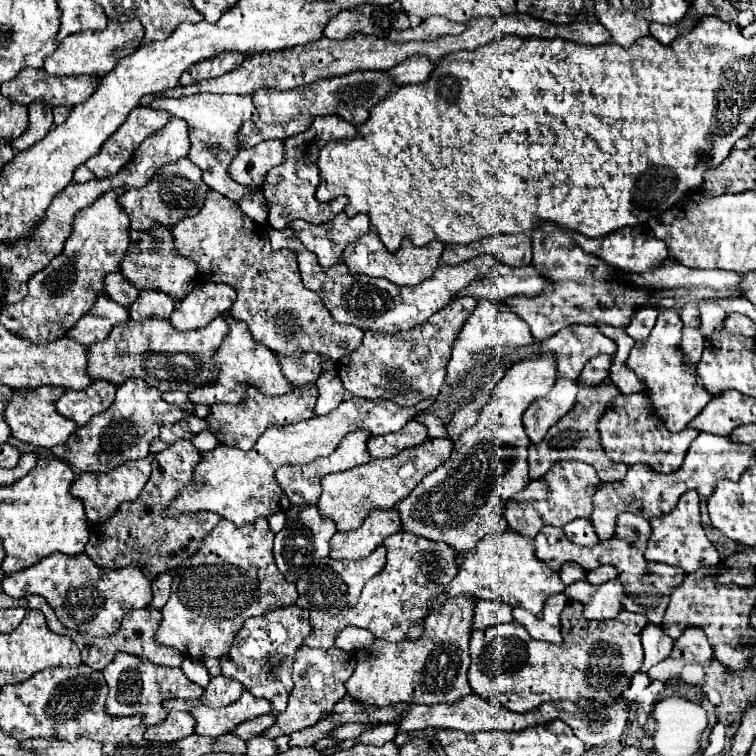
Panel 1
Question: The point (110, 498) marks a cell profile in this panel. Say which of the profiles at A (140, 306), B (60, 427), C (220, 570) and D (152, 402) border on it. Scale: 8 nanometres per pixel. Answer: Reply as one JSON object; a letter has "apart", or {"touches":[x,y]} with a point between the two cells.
{"A":"apart","B":"apart","C":"apart","D":{"touches":[116,466]}}

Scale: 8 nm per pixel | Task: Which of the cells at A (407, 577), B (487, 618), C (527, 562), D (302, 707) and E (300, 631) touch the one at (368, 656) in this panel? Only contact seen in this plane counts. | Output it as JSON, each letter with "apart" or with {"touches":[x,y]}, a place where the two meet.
{"A":{"touches":[390,640]},"B":{"touches":[472,616]},"C":{"touches":[462,594]},"D":{"touches":[351,674]},"E":"apart"}

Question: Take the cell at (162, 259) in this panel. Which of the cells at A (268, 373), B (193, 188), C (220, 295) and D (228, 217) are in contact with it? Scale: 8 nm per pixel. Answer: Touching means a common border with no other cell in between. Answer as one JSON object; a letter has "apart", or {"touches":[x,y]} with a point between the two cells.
{"A":"apart","B":{"touches":[150,226]},"C":{"touches":[187,293]},"D":{"touches":[184,254]}}

